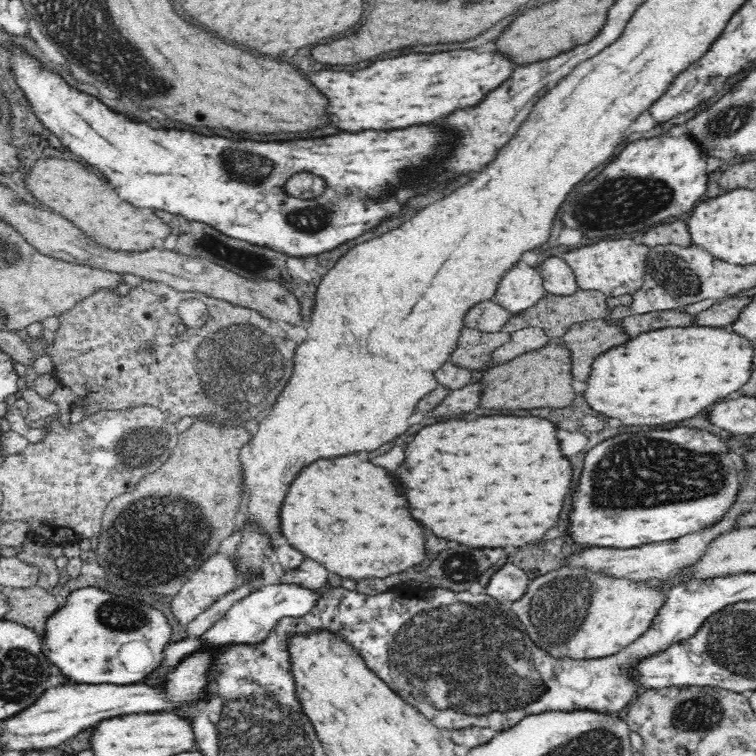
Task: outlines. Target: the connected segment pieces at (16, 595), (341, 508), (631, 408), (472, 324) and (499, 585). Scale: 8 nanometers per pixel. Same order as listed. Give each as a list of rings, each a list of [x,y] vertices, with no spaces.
[[[9,588],[4,591],[8,610],[1,620],[15,622],[34,630],[38,636],[46,634],[46,620],[60,608],[63,601],[44,588]]]
[[[356,454],[336,456],[336,458],[318,458],[298,472],[294,482],[288,486],[286,498],[280,506],[280,532],[282,536],[300,550],[304,556],[314,558],[329,572],[356,581],[368,576],[384,578],[386,574],[402,572],[408,566],[414,566],[424,558],[424,538],[418,534],[418,524],[406,518],[402,510],[402,498],[394,494],[390,478],[382,468],[376,468],[370,462],[360,462]]]
[[[708,326],[652,330],[636,336],[624,346],[608,350],[606,354],[598,354],[586,380],[584,398],[594,412],[616,418],[626,426],[658,426],[666,422],[682,422],[698,416],[708,406],[722,402],[728,394],[736,392],[742,384],[746,384],[750,370],[750,346],[746,346],[738,334]]]
[[[494,300],[482,301],[466,313],[465,327],[487,333],[502,331],[510,318],[514,316]]]
[[[506,564],[502,570],[492,575],[486,593],[496,600],[512,604],[526,594],[530,583],[526,572],[522,572],[514,564]]]

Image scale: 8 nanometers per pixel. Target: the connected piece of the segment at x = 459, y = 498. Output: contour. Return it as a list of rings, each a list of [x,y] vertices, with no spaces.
[[[480,416],[476,420],[446,420],[436,422],[432,426],[424,426],[416,432],[412,442],[406,446],[404,462],[392,472],[396,486],[400,486],[400,494],[408,502],[408,514],[420,526],[428,528],[434,536],[464,544],[468,548],[498,548],[498,546],[522,546],[532,544],[542,538],[542,534],[554,526],[558,512],[562,508],[564,494],[570,486],[570,464],[558,450],[558,440],[554,438],[554,426],[542,418],[518,418],[518,416]]]

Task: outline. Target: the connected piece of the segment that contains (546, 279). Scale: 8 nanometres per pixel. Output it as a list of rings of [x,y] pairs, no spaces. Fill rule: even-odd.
[[[555,256],[546,258],[539,270],[545,289],[556,297],[570,296],[581,289],[575,272],[564,259]]]

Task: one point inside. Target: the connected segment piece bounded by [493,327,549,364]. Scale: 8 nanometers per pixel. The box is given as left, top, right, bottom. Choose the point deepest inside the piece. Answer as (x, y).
(527, 339)

